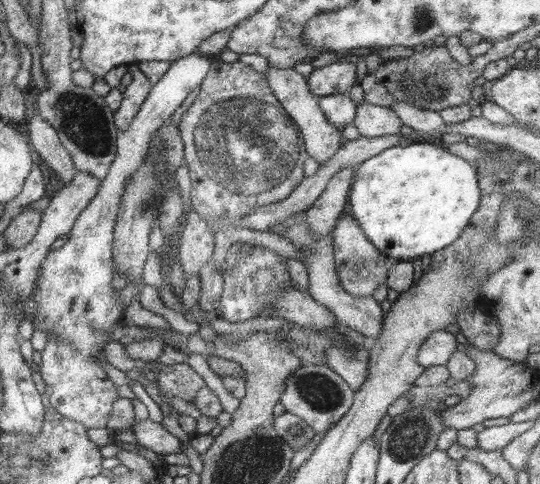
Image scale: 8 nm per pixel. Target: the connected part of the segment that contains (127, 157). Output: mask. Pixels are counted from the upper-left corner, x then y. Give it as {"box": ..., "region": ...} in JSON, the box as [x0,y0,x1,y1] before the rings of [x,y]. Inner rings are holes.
{"box":[33,52,210,429],"region":[[[201,52],[171,62],[162,79],[150,88],[128,130],[117,131],[114,163],[99,183],[98,194],[80,213],[69,231],[70,238],[63,247],[48,253],[41,266],[41,279],[38,280],[37,291],[33,293],[37,301],[33,324],[35,329],[47,332],[48,342],[41,351],[42,362],[36,365],[36,374],[48,394],[51,407],[68,419],[85,424],[88,429],[106,428],[113,403],[119,397],[116,384],[109,378],[100,354],[102,348],[113,341],[107,333],[117,325],[120,315],[117,291],[112,290],[110,281],[117,273],[113,244],[126,183],[145,162],[153,136],[172,119],[188,93],[201,85],[209,71],[210,59]]]}

